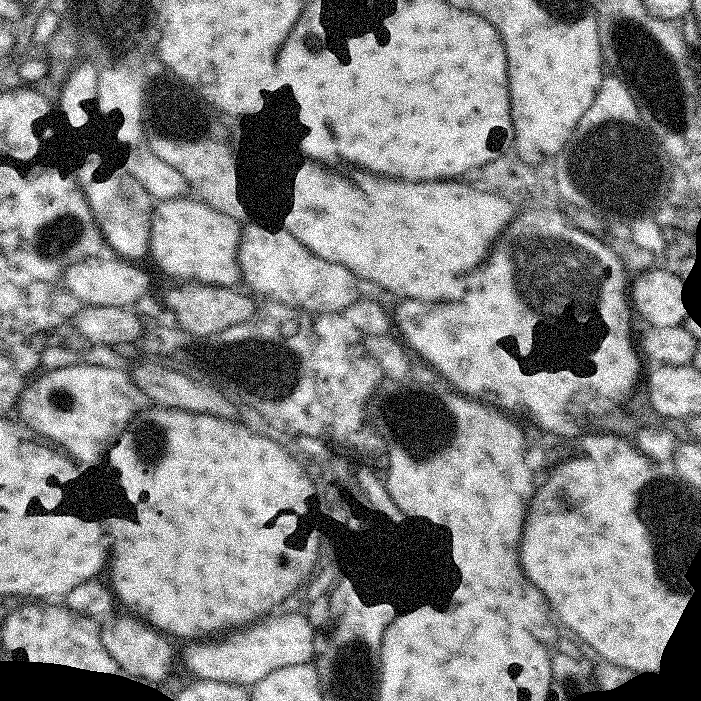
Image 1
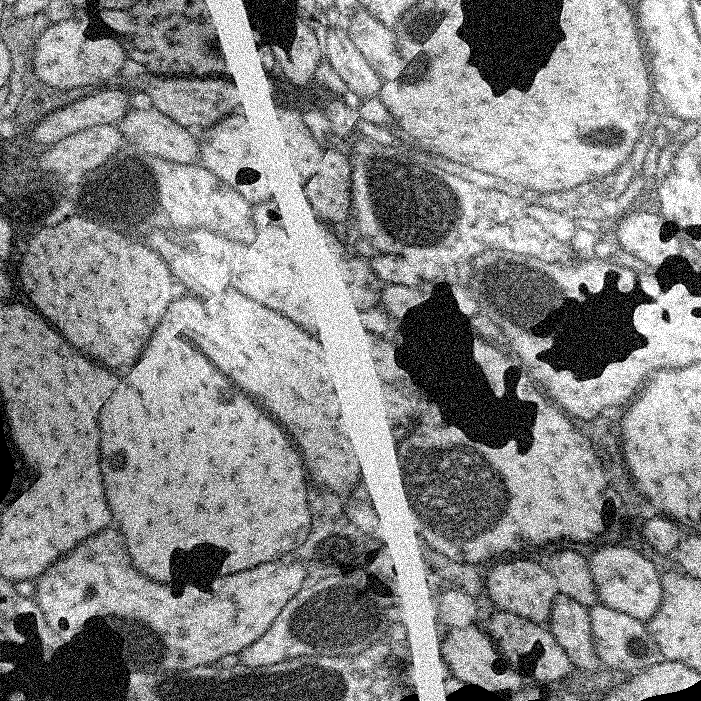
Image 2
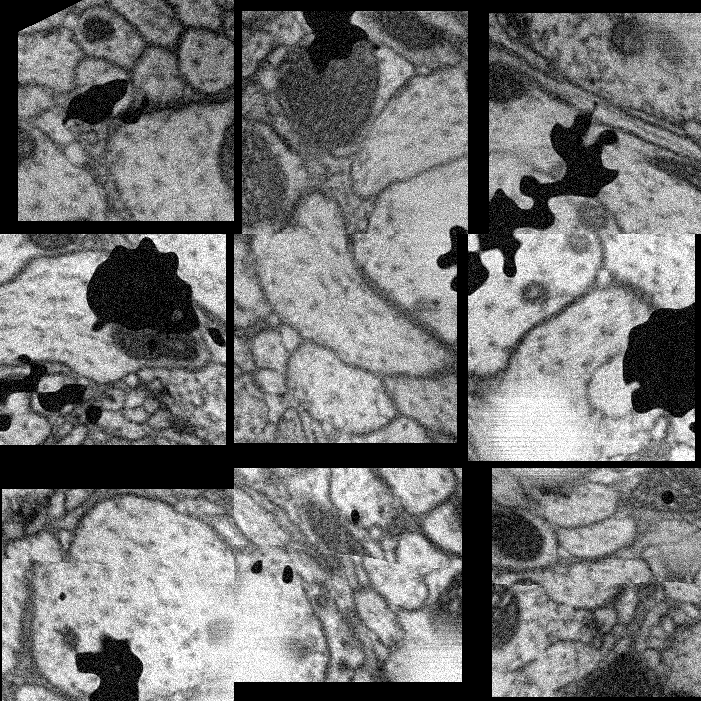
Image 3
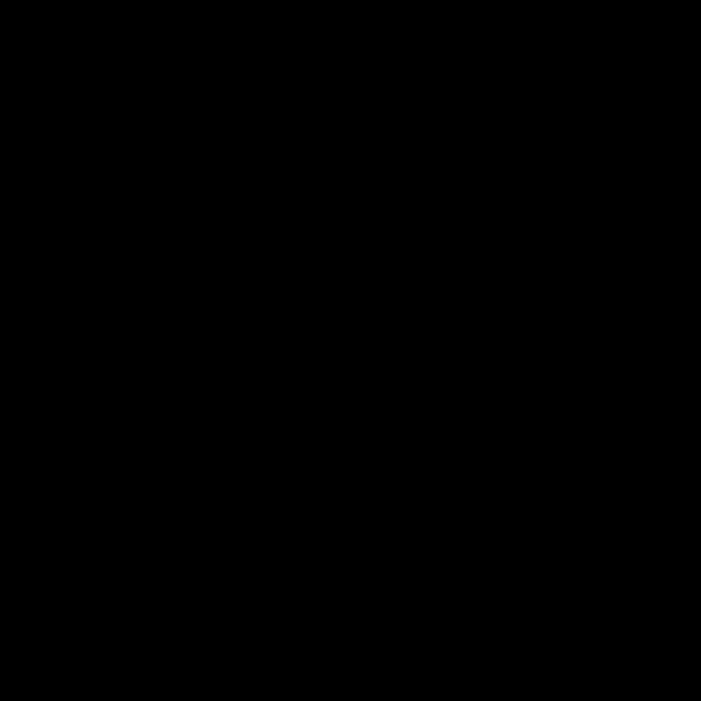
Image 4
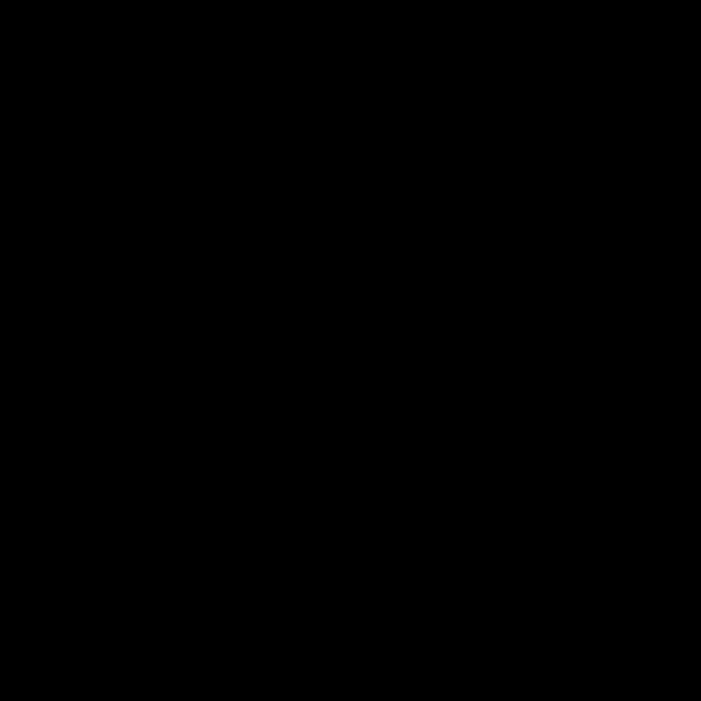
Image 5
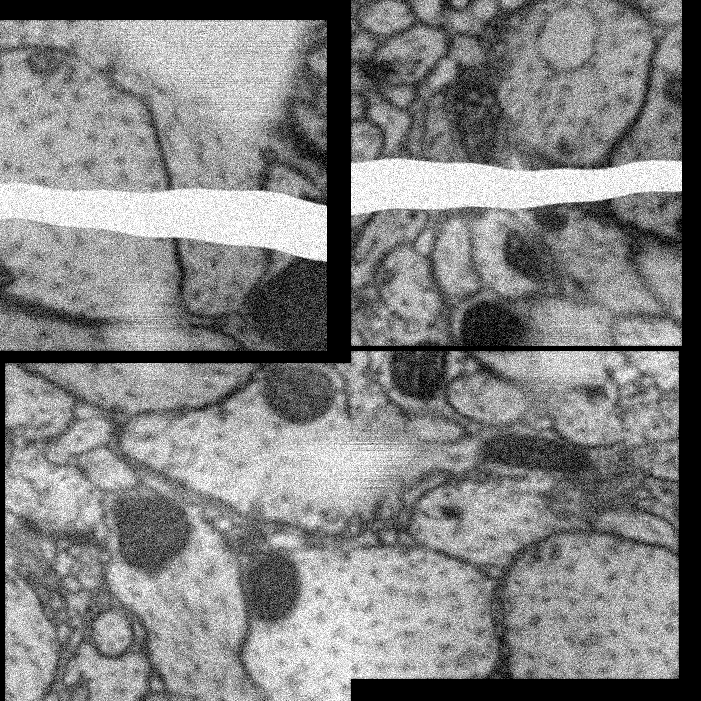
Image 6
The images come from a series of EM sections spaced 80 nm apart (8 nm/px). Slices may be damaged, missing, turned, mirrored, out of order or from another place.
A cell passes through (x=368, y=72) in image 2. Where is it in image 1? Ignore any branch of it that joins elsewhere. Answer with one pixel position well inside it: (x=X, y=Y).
(x=103, y=325)

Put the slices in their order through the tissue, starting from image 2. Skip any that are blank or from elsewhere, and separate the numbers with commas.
2, 1, 3, 6

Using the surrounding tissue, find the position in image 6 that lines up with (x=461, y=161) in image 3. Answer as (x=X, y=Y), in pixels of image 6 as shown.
(x=153, y=138)

